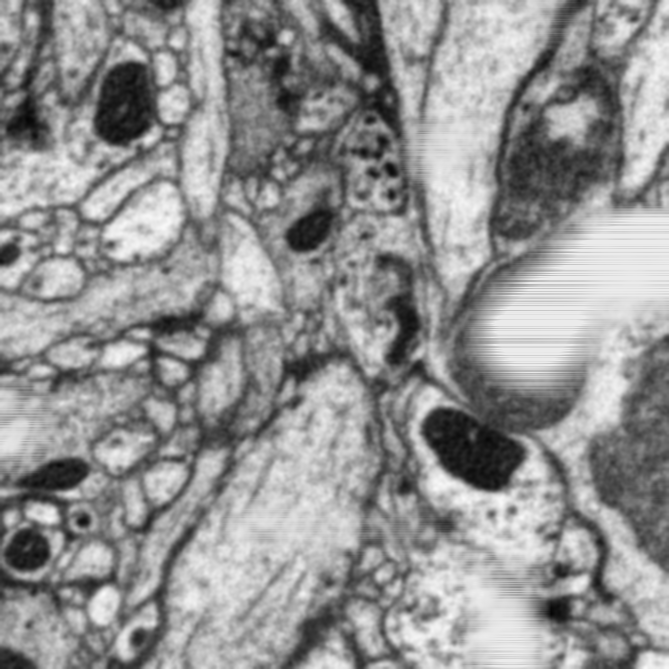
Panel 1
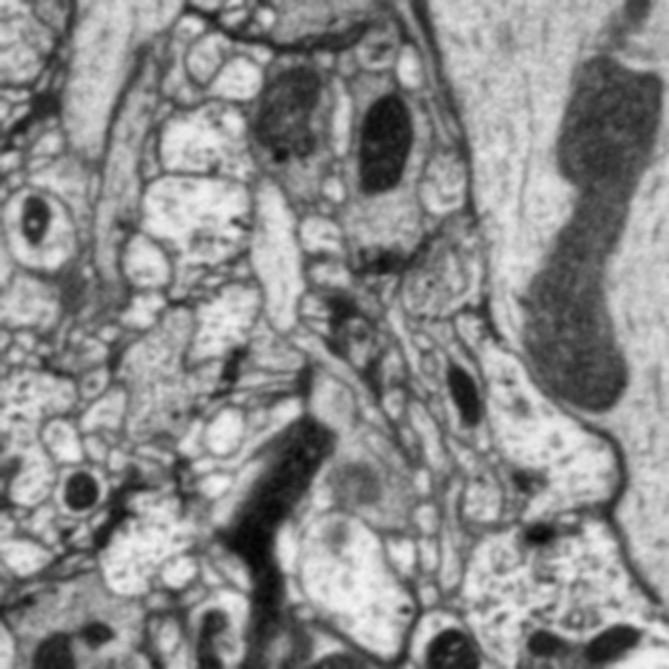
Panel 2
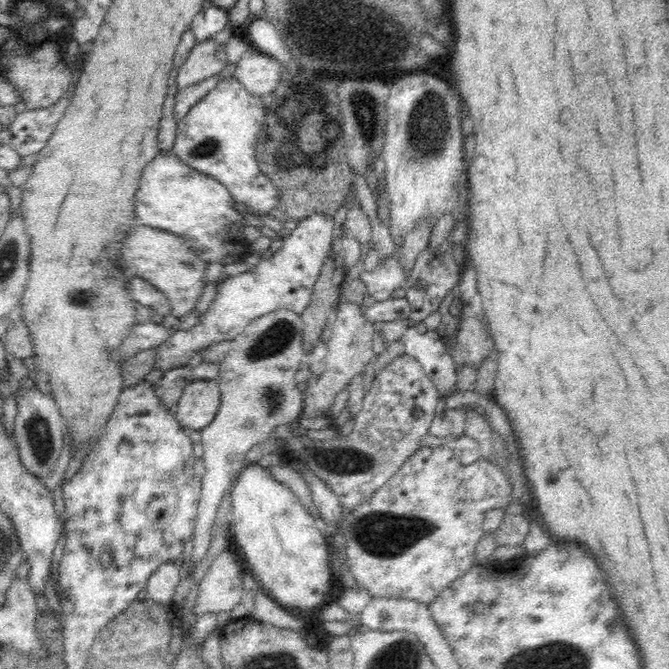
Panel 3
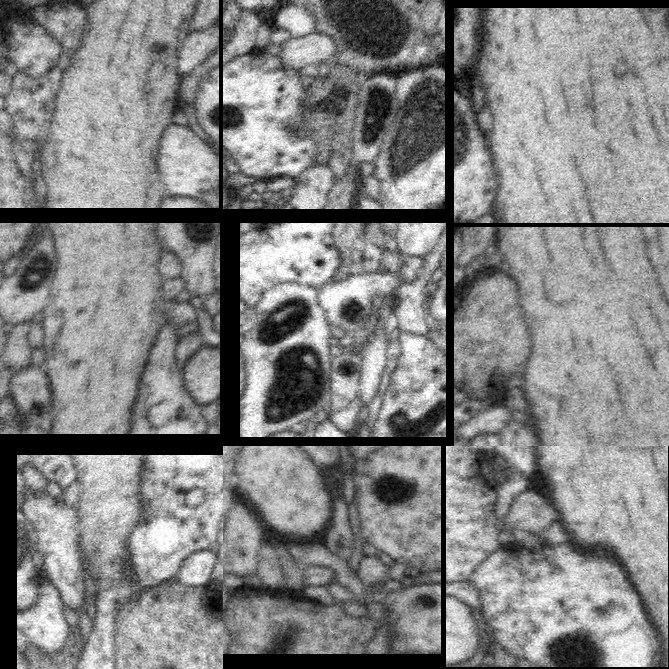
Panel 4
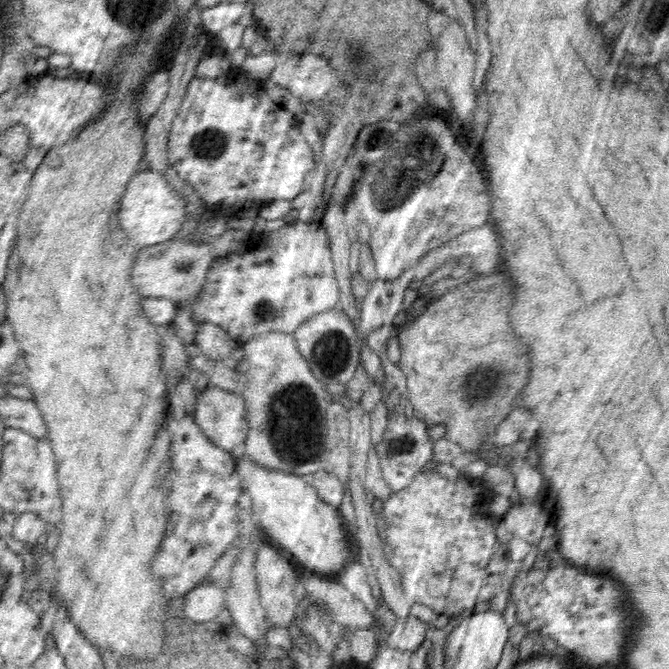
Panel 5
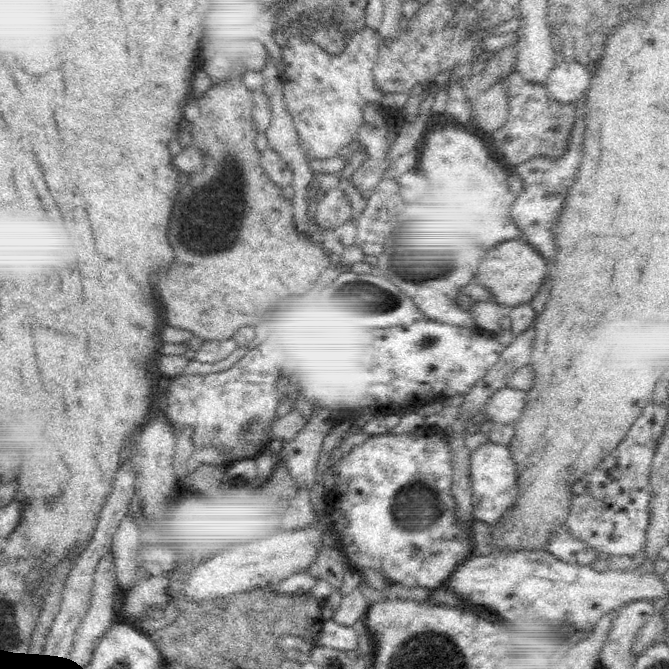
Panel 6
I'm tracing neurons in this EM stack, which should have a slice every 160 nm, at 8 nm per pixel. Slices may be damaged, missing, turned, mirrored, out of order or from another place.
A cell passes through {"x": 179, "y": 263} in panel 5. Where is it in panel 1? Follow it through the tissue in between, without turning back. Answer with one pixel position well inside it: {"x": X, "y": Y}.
{"x": 58, "y": 278}

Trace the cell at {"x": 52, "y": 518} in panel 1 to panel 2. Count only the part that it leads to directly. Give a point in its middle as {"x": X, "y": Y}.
{"x": 61, "y": 438}

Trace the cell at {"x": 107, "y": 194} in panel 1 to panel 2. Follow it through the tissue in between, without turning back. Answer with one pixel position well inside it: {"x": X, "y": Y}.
{"x": 211, "y": 142}

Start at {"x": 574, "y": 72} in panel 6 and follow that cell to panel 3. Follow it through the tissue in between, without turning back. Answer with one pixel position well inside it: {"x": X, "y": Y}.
{"x": 160, "y": 588}

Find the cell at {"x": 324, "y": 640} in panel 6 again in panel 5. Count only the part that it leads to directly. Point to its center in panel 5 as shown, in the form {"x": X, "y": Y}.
{"x": 215, "y": 20}

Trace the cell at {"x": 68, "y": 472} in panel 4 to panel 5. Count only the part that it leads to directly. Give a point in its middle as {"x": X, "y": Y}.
{"x": 26, "y": 479}

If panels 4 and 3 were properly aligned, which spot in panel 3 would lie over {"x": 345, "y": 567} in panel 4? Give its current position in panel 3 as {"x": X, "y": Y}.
{"x": 326, "y": 616}

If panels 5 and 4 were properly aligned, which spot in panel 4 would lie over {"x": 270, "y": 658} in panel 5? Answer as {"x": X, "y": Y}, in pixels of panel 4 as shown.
{"x": 236, "y": 606}

